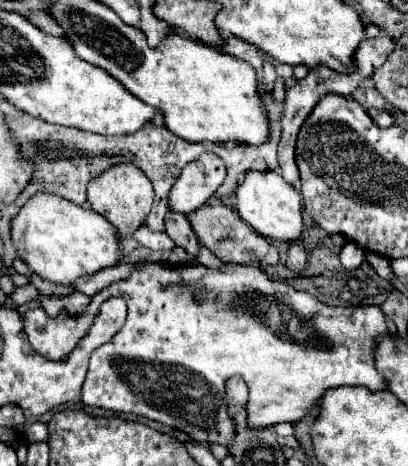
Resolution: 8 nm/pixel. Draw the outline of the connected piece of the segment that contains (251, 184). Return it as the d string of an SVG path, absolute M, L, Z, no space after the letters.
M248 171L244 181L236 187L236 205L234 211L248 223L254 231L264 237L290 241L298 239L302 233L302 203L296 187L290 187L278 173L274 171Z

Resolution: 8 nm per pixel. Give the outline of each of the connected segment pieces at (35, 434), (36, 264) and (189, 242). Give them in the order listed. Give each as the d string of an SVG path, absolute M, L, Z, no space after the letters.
M36 421L36 423L32 423L32 425L26 427L26 441L28 441L28 443L46 441L46 437L48 437L48 429L46 429L44 423Z
M34 193L22 205L18 217L10 219L10 237L18 257L32 273L62 285L74 283L78 277L102 267L110 267L120 257L116 229L102 215L50 193Z
M168 211L166 217L164 217L164 229L166 229L168 237L178 247L184 247L192 257L196 257L196 253L198 253L198 239L196 239L196 233L192 231L190 223L186 221L186 217L182 213Z

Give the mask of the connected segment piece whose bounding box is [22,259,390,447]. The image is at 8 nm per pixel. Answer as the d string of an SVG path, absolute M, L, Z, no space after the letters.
M150 259L134 261L130 277L92 295L84 313L70 315L62 309L56 317L48 317L42 307L26 311L22 323L30 345L54 345L62 349L70 341L72 351L92 325L100 303L110 297L122 297L126 301L128 317L116 337L92 353L88 375L82 383L82 401L86 405L134 413L164 423L186 433L198 445L230 447L238 437L234 419L230 419L230 413L226 411L226 381L234 375L240 375L248 385L250 397L246 403L246 421L250 429L266 429L274 423L294 423L302 419L330 387L362 385L370 391L384 389L382 375L376 371L372 357L378 335L390 333L380 307L332 307L306 291L296 291L284 281L270 279L260 267L240 263L222 263L222 267L212 269L200 263L172 267Z

